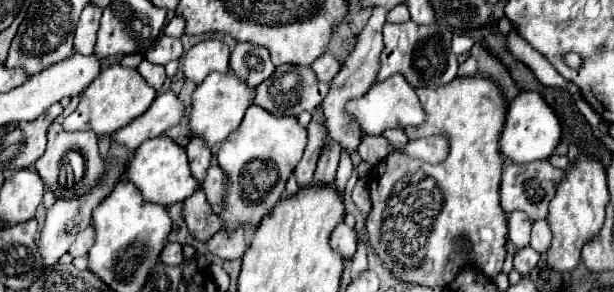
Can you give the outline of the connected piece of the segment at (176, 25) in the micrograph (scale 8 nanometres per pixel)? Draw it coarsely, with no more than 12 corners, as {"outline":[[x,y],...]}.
{"outline":[[174,17],[166,27],[164,35],[180,37],[184,33],[184,19]]}

